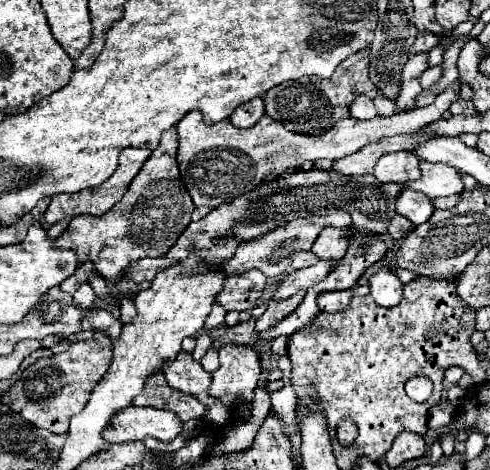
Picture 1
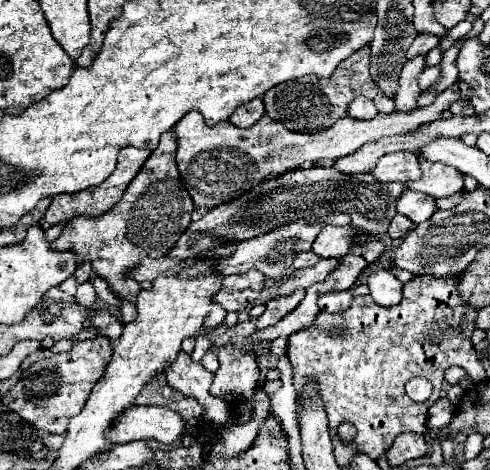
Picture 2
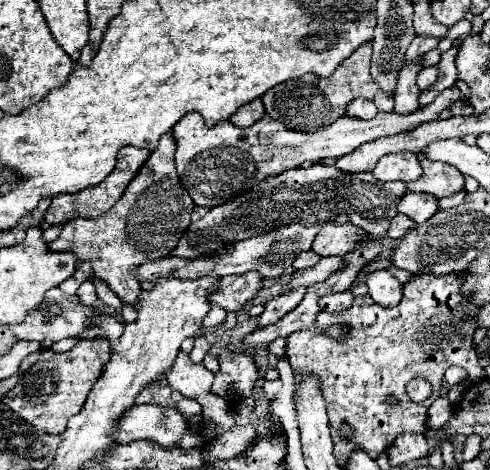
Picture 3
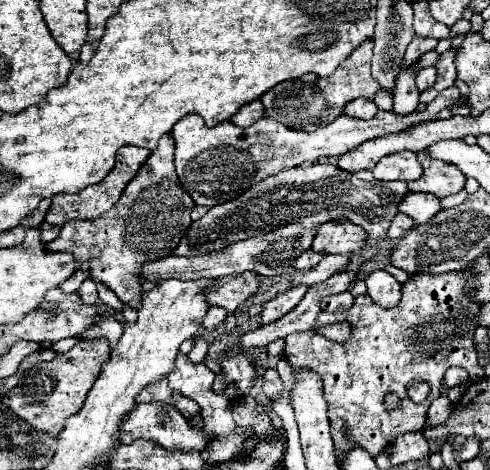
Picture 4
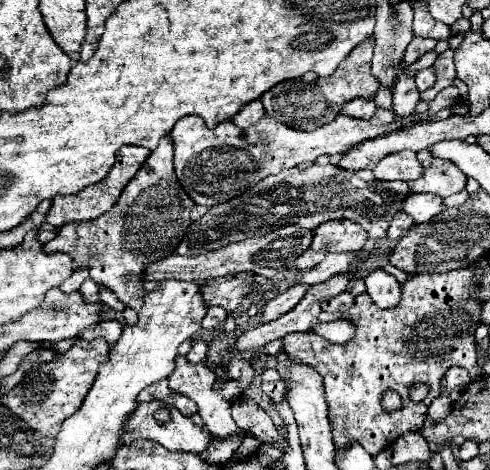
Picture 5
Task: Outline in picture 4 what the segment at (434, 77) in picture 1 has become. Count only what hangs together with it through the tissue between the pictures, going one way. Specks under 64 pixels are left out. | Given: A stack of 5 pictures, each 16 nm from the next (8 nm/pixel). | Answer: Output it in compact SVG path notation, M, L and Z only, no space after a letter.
M424 68L416 74L416 86L420 92L432 88L434 82L436 82L436 68Z

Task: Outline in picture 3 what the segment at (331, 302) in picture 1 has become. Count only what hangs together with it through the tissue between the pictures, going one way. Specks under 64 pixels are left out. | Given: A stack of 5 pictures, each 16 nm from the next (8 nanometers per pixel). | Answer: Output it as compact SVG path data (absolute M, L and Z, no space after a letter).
M346 290L346 292L338 292L338 294L330 294L320 298L320 308L326 312L342 312L348 310L352 306L354 296Z

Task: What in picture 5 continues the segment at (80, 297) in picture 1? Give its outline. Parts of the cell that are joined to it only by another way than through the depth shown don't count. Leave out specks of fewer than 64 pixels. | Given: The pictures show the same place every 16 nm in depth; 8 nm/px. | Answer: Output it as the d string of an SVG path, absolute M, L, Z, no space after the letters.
M90 278L80 286L80 292L84 292L84 298L86 298L88 302L100 300L100 286L98 286L94 280L90 280Z

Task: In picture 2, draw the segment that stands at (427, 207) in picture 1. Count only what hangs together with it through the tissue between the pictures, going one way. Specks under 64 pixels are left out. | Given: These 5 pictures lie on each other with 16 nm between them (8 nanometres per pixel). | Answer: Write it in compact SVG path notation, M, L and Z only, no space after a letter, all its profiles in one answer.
M406 190L406 192L400 196L400 200L398 200L398 204L396 204L396 210L398 210L400 214L408 216L414 224L422 224L422 222L426 222L426 220L438 210L438 206L436 206L436 198L424 196L424 194L420 194L420 192Z

